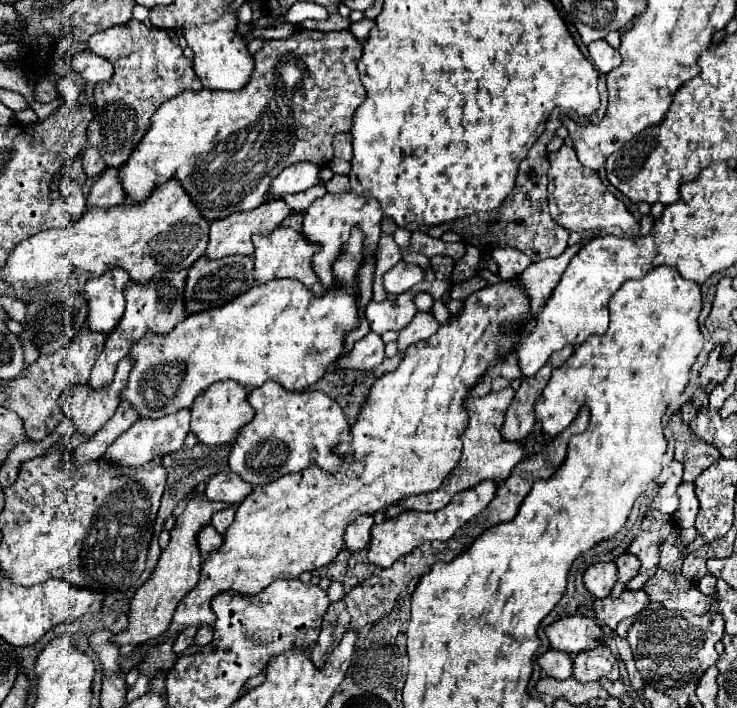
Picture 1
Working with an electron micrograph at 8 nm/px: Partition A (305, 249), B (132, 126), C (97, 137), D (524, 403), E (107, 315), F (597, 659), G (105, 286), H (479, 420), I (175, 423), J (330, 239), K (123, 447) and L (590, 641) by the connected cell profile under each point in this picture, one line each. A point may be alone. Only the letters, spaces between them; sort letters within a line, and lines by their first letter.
A
B C
D
E G
F
H
I K
J
L

